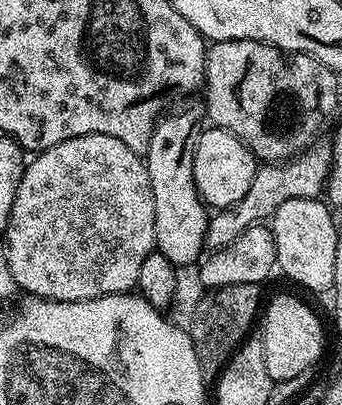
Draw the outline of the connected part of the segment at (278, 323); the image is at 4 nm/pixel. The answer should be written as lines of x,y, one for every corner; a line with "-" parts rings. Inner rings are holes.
279,294
271,303
266,303
261,314
261,326
263,331
258,331
257,336
265,344
265,369
269,371
272,383
293,380
293,376
301,376
310,371
310,366
315,366
319,362
319,357
323,354
323,326
319,323
319,318
298,298
295,294

